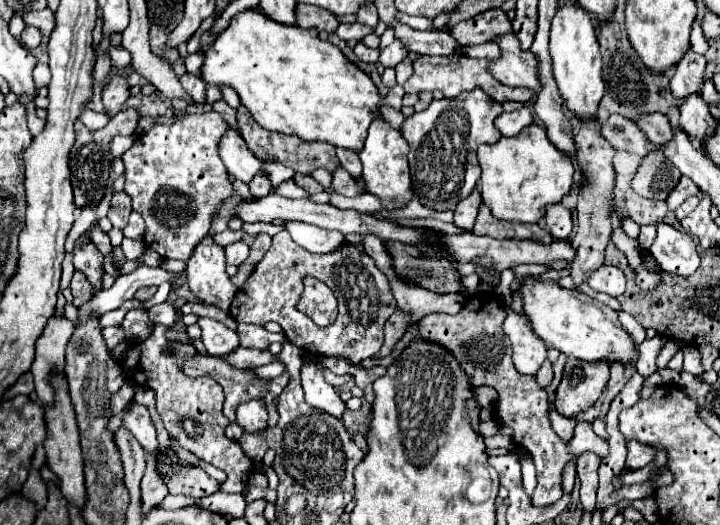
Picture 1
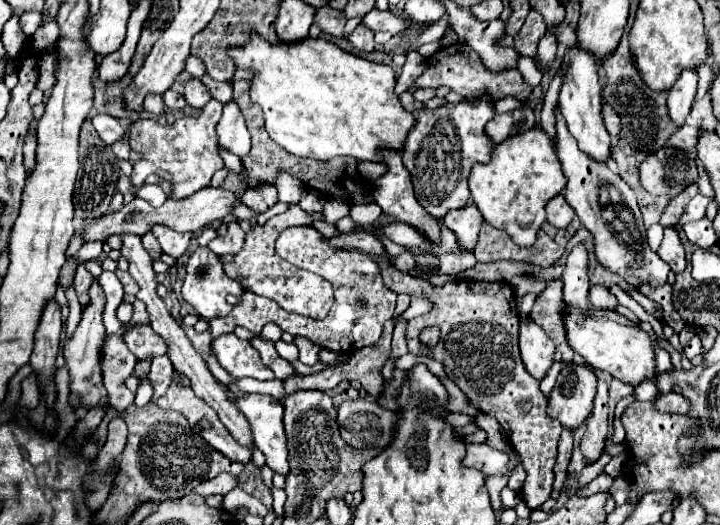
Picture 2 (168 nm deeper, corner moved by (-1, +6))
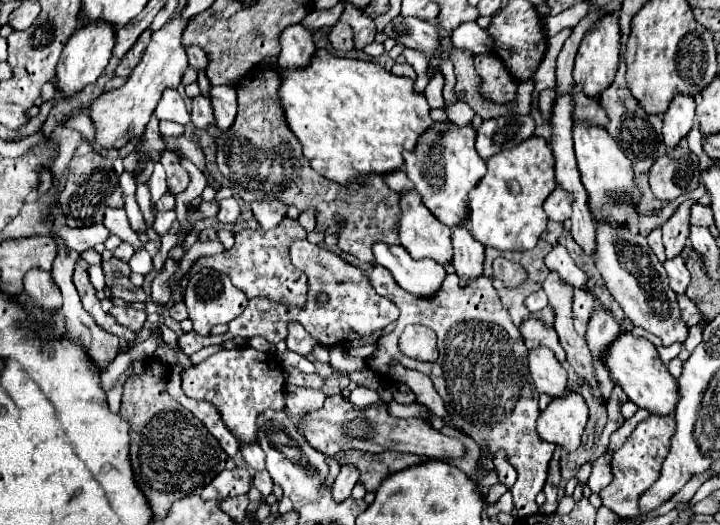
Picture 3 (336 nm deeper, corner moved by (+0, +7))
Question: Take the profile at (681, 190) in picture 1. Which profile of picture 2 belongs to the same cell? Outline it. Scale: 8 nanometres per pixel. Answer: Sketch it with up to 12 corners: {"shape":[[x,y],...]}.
{"shape":[[689,184],[667,204],[661,226],[675,226],[683,208],[695,194],[697,184]]}

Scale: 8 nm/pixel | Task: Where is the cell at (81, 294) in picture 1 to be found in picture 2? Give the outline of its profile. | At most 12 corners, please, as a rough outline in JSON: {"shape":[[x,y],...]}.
{"shape":[[83,264],[75,272],[75,290],[83,306],[89,302],[87,290],[93,280]]}

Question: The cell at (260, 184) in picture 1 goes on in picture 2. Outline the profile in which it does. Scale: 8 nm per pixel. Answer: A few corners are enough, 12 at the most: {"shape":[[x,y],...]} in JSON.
{"shape":[[273,184],[247,186],[241,202],[261,214],[277,202]]}

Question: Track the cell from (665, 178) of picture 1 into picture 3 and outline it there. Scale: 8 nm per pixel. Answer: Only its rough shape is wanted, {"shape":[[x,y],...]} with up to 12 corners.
{"shape":[[678,145],[650,169],[652,193],[674,201],[700,185],[698,157]]}

